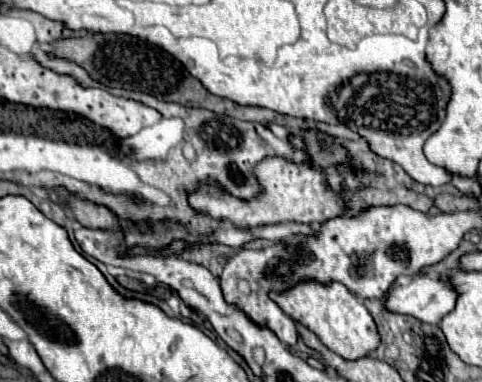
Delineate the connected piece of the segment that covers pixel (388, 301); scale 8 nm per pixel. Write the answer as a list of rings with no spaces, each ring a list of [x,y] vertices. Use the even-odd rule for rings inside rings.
[[[413,276],[405,284],[397,284],[383,300],[385,308],[393,314],[407,314],[427,324],[439,324],[441,316],[449,314],[455,304],[453,288],[441,278],[429,280]]]

